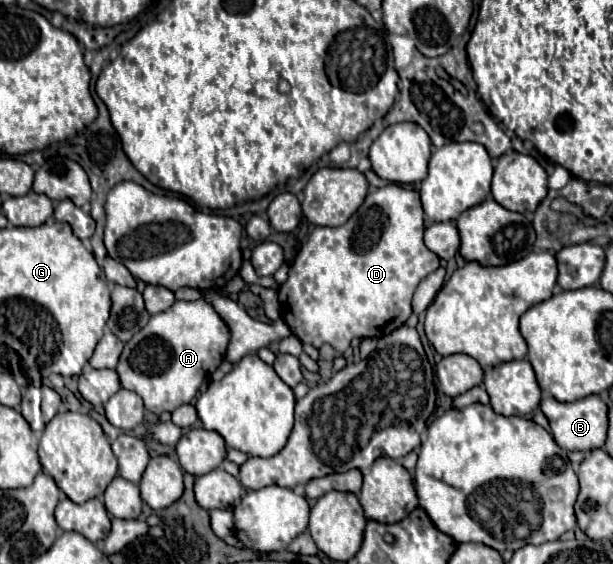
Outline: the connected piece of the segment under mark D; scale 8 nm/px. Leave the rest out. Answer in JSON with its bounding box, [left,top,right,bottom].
[279,184,439,354]

